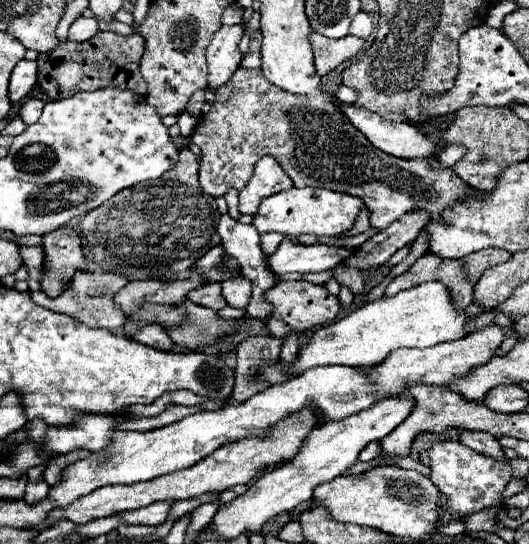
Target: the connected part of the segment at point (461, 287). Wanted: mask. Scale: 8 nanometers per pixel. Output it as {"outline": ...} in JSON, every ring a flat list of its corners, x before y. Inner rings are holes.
{"outline":[[481,249,481,251,477,251,477,253,471,253,471,255,463,257,463,259,441,259,441,257,435,257,435,255,431,255,431,253,425,253,425,255,421,255,421,257,413,263,413,267,411,267,407,273,395,277,395,279,387,285,387,295,395,295,395,293,399,293,399,291,403,291,403,289,415,287,415,285,425,283,425,281,431,279,431,281,441,281,443,285,447,285,447,289,451,291,451,297,453,297,453,303,457,305,457,309,465,309,465,307,469,307,469,305,473,303,473,287,477,285,479,277,481,277,489,267,493,267,493,265,497,265,497,263,501,263,501,261,507,261,509,257,511,257,511,255,509,255,505,249]]}

